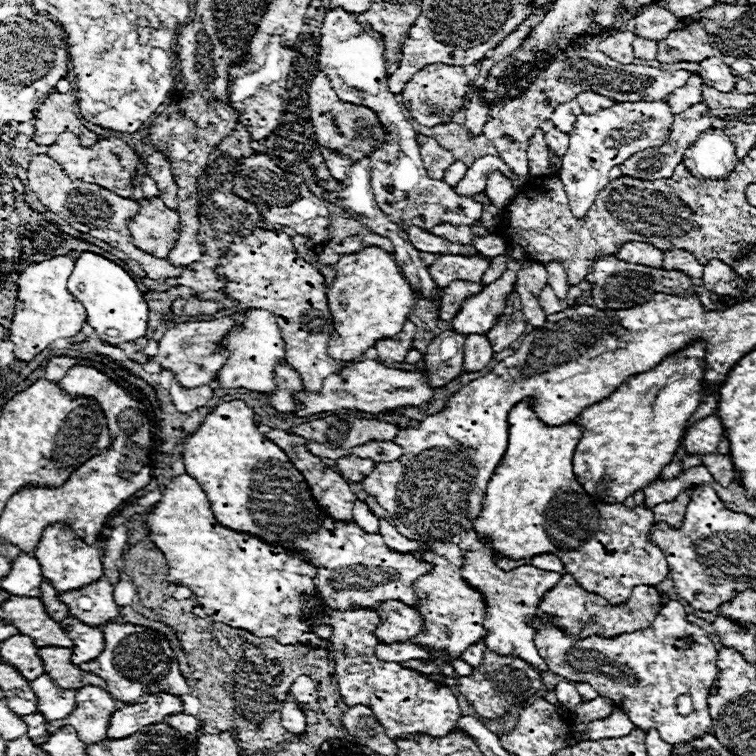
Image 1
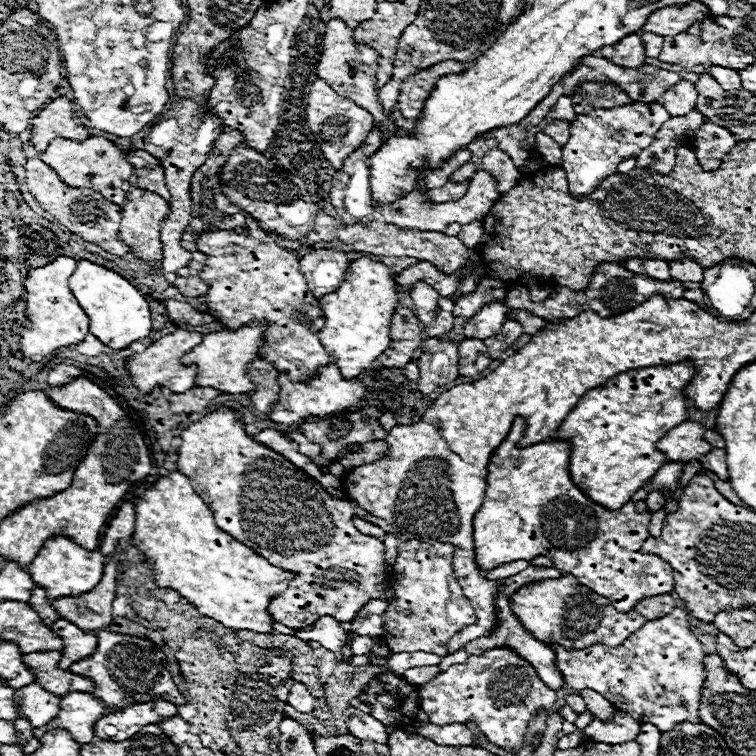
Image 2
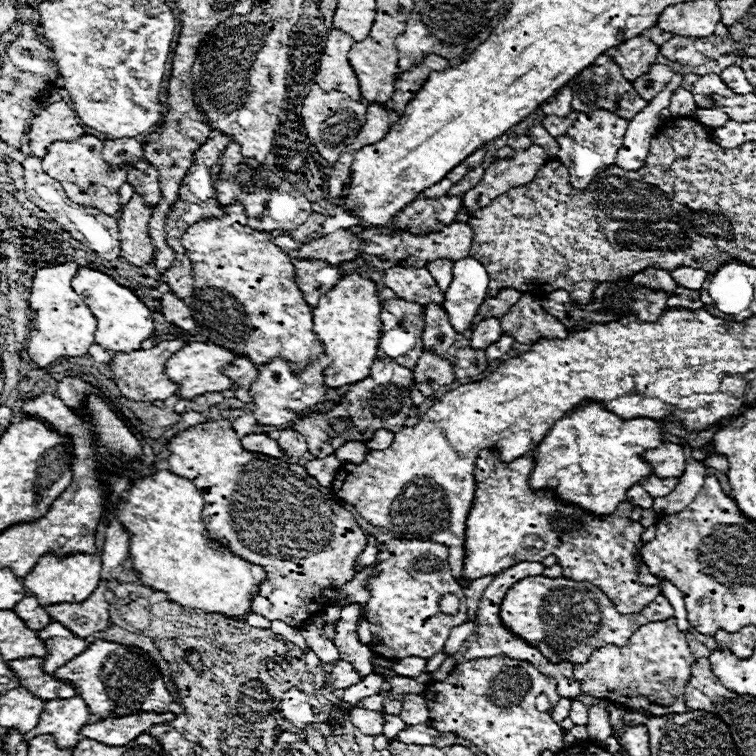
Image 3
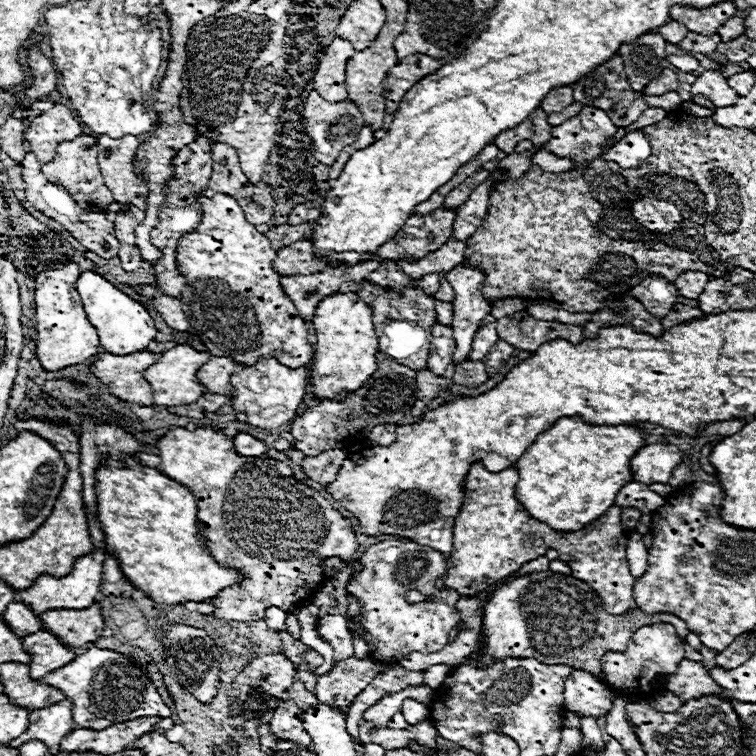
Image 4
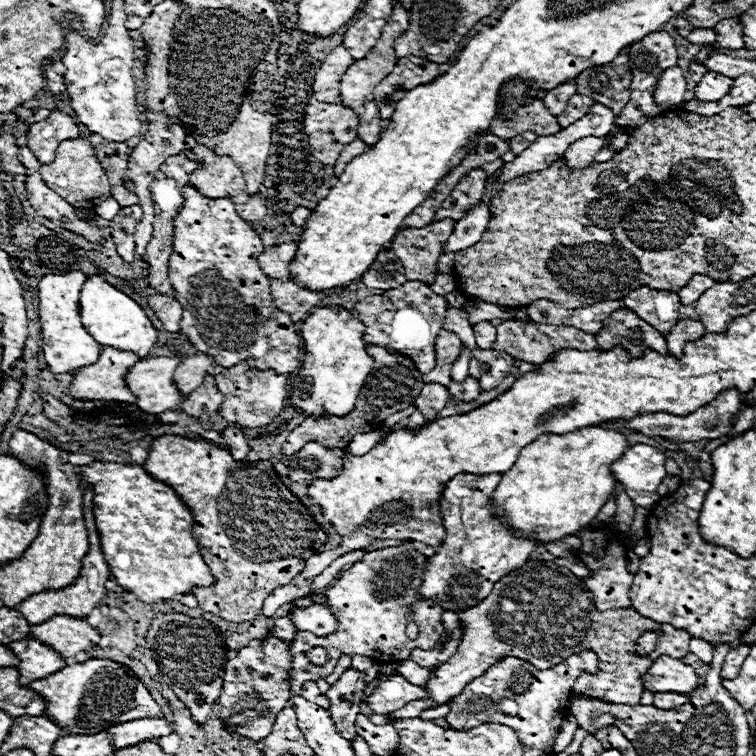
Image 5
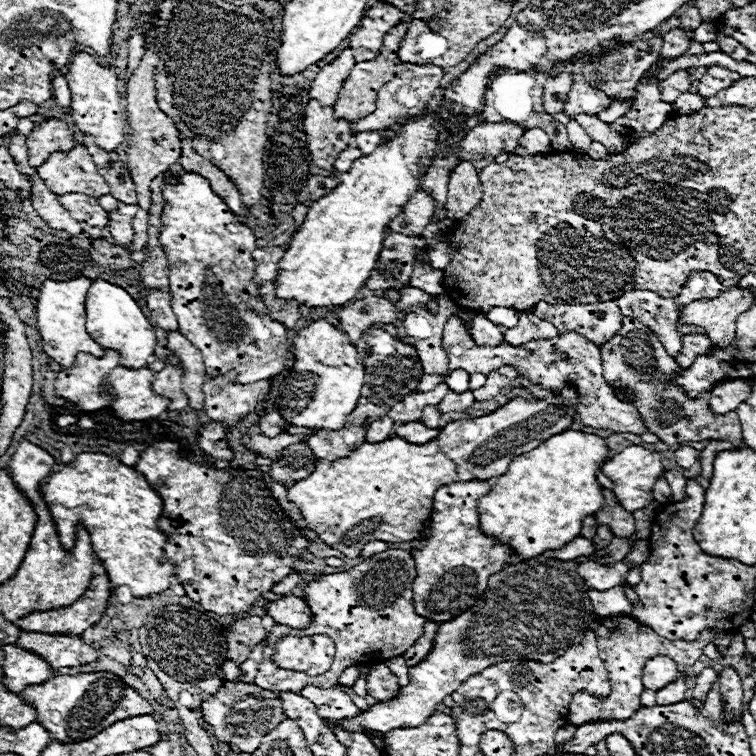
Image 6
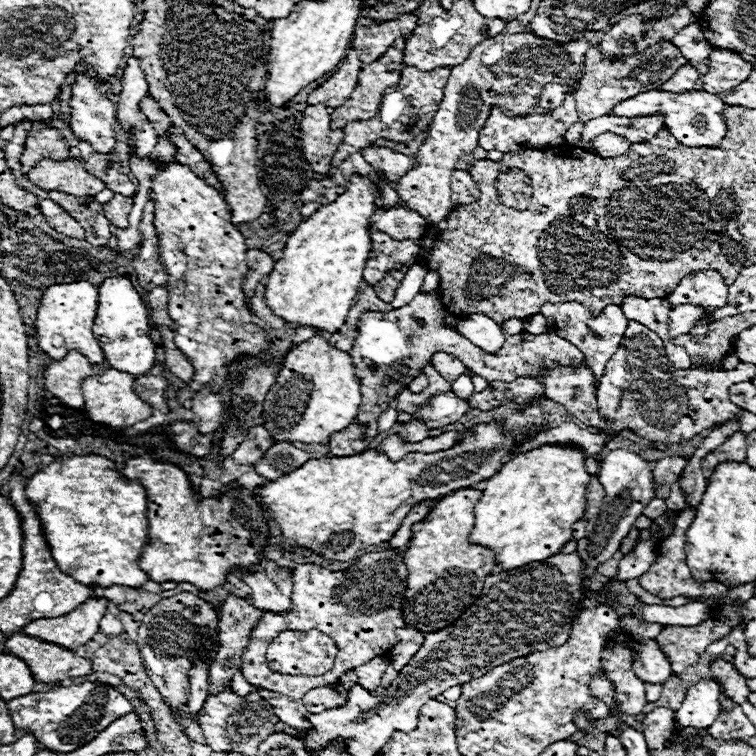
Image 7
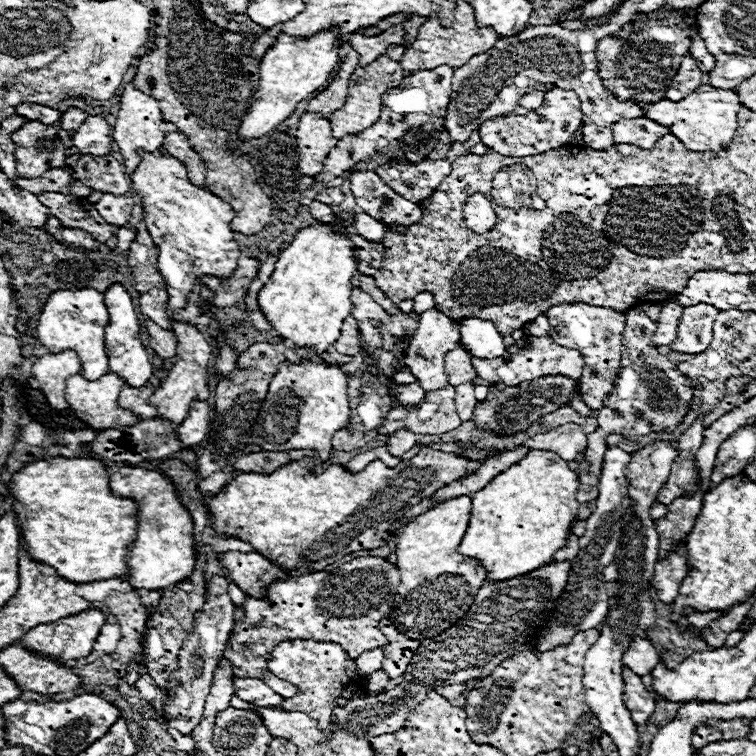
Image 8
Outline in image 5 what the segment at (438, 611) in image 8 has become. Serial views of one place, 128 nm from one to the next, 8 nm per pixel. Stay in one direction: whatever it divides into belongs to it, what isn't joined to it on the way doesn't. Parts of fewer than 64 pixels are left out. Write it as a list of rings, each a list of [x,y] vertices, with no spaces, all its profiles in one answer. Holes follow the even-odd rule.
[[[460,474],[444,486],[438,502],[446,536],[438,550],[426,558],[418,598],[438,600],[444,610],[454,612],[454,598],[472,596],[474,600],[484,600],[484,596],[492,592],[494,582],[520,568],[530,558],[530,552],[538,544],[510,536],[502,522],[490,514],[490,496],[496,490],[500,478],[502,474]]]

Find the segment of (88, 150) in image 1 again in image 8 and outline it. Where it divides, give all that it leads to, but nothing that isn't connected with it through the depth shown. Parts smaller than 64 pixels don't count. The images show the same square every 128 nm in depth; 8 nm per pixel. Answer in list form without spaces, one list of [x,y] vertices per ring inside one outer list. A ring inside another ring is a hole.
[[[52,168],[52,170],[44,172],[44,176],[34,178],[34,180],[16,178],[14,186],[20,188],[20,190],[28,190],[32,194],[40,194],[40,192],[68,192],[72,196],[88,196],[88,194],[92,194],[90,188],[80,184],[80,180],[74,180],[70,176],[70,172],[66,172],[62,168]]]

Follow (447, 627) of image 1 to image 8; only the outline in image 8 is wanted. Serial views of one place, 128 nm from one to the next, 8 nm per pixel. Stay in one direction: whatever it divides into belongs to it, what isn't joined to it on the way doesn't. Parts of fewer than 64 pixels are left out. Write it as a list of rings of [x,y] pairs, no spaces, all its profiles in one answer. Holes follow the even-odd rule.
[[[372,556],[354,558],[334,570],[334,574],[314,572],[298,578],[288,578],[286,582],[272,582],[268,586],[266,598],[254,598],[246,594],[244,604],[238,606],[236,624],[224,656],[230,660],[234,676],[256,676],[280,696],[294,696],[296,688],[266,670],[272,648],[284,640],[294,638],[320,640],[340,644],[356,660],[368,648],[384,646],[386,638],[378,630],[378,622],[390,612],[398,584],[398,568],[384,558]]]

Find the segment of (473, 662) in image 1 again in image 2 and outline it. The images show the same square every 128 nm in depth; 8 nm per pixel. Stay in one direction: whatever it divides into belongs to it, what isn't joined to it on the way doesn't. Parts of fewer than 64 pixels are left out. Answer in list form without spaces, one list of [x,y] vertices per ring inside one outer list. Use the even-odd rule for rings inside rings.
[[[500,588],[500,592],[496,594],[496,608],[498,608],[498,626],[494,628],[494,632],[488,634],[488,636],[482,636],[482,638],[476,638],[476,640],[468,642],[468,644],[464,646],[464,650],[466,650],[469,655],[479,656],[483,652],[486,652],[486,650],[492,650],[492,648],[508,648],[508,650],[516,652],[520,658],[524,658],[526,662],[530,662],[530,664],[536,668],[538,676],[544,680],[544,684],[548,684],[548,688],[560,690],[560,688],[564,686],[564,676],[560,674],[560,670],[558,670],[558,666],[556,666],[556,654],[554,654],[546,644],[534,640],[534,638],[520,626],[520,622],[512,616],[512,612],[510,612],[510,608],[508,608],[508,598],[506,598],[506,594],[504,594],[502,588]]]

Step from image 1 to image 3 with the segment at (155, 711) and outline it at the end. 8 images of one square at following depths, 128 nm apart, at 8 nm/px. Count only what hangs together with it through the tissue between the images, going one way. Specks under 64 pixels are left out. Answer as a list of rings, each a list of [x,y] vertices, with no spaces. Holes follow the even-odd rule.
[[[138,712],[132,716],[100,720],[94,724],[86,724],[80,734],[84,738],[108,744],[108,746],[126,746],[130,740],[138,738],[140,734],[148,732],[154,724],[172,722],[174,714],[156,714],[156,712]]]

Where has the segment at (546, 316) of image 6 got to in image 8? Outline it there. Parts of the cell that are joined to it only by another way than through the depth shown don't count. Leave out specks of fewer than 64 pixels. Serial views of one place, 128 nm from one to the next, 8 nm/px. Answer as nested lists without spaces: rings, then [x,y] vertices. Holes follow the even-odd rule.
[[[582,302],[576,304],[560,304],[552,306],[546,312],[550,320],[550,336],[566,346],[574,348],[584,356],[584,372],[580,392],[584,402],[592,410],[604,408],[604,398],[612,392],[616,376],[620,372],[620,348],[622,348],[622,330],[624,330],[624,314],[608,310],[608,308],[594,308]]]

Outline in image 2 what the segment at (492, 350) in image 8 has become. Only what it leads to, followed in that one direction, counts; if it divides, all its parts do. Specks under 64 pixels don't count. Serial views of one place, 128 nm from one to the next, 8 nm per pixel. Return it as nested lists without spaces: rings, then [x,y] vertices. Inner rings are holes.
[[[498,302],[486,304],[476,316],[468,320],[468,324],[464,326],[464,336],[476,340],[486,340],[490,336],[496,336],[506,320],[506,310],[508,306],[502,306]]]

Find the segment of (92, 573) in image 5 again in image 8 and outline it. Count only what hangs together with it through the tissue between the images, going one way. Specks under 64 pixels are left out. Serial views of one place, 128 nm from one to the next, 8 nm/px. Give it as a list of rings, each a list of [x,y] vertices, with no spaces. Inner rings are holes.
[[[92,608],[92,610],[86,610],[82,614],[76,614],[76,616],[68,616],[68,618],[60,618],[52,624],[42,624],[42,626],[36,626],[32,628],[32,632],[28,632],[22,640],[24,648],[40,654],[40,656],[48,656],[52,660],[56,660],[58,664],[66,664],[68,660],[78,660],[78,658],[86,658],[90,652],[92,652],[92,646],[104,626],[106,618],[100,610]]]

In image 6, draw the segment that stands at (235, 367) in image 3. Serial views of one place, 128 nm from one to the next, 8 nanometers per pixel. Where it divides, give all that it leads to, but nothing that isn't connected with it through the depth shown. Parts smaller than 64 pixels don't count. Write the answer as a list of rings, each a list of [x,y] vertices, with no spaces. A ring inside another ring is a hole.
[[[166,366],[152,380],[152,390],[170,400],[168,410],[186,408],[186,394],[182,390],[182,370],[180,366]]]

